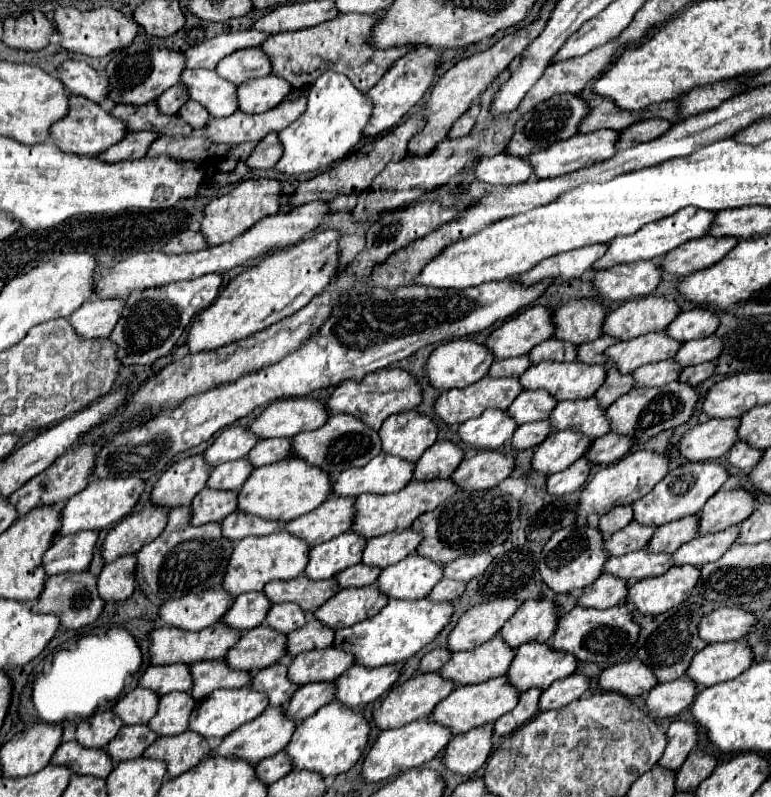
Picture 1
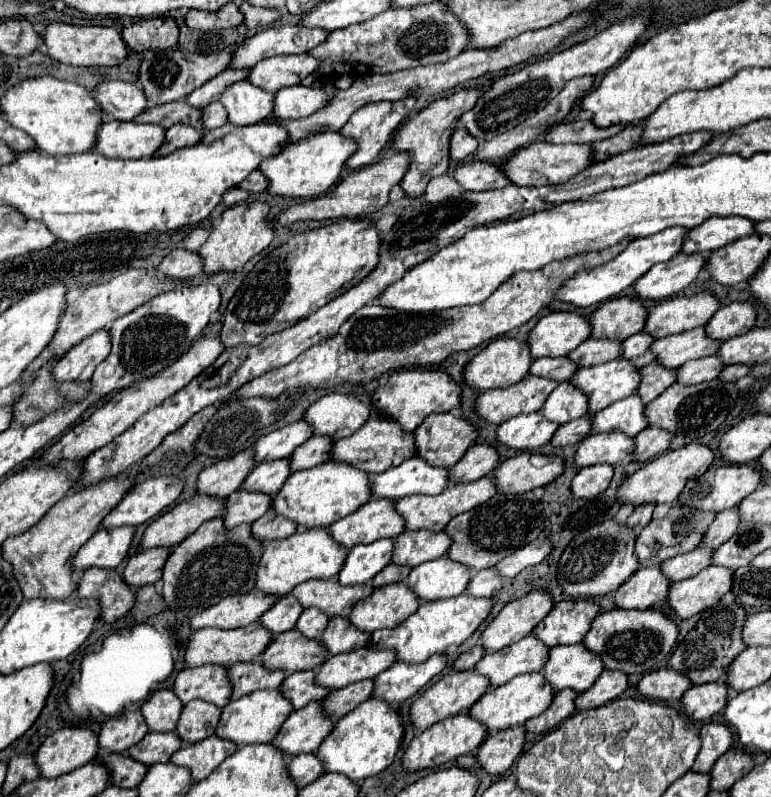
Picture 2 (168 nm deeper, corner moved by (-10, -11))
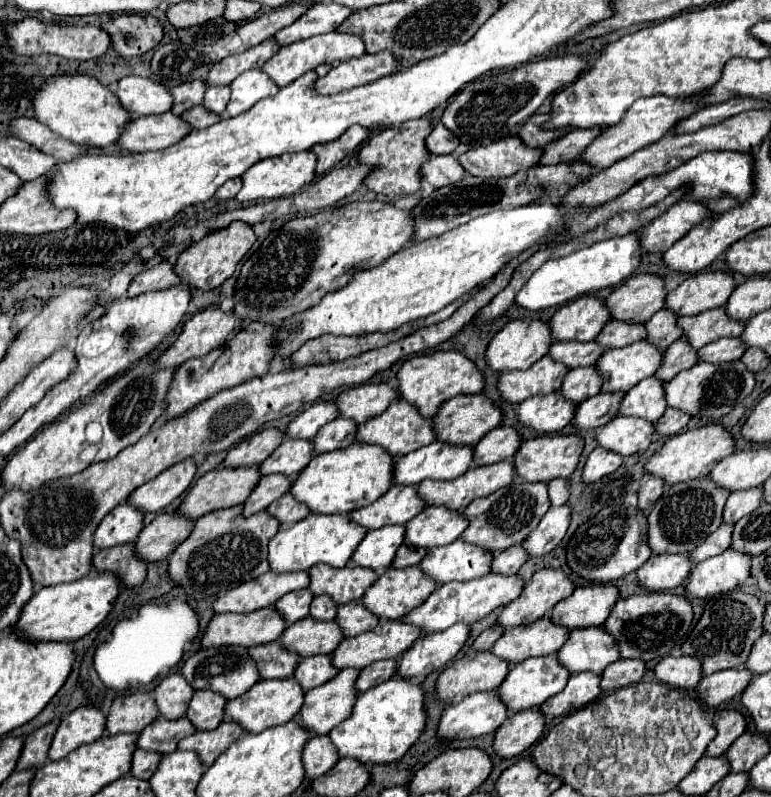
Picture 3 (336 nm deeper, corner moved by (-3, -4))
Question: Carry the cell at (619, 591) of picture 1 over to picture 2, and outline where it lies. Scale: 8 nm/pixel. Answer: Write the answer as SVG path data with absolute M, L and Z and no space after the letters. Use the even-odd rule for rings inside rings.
M639 568L615 592L615 606L621 610L649 610L665 602L669 580L659 568Z

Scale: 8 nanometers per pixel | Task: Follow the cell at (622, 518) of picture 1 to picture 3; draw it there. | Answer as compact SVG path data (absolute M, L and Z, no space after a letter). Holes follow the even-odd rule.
M650 477L644 485L642 485L642 489L640 489L640 499L638 499L638 507L640 509L648 509L654 501L658 501L658 497L662 495L662 489L664 489L664 481L660 479L660 477Z

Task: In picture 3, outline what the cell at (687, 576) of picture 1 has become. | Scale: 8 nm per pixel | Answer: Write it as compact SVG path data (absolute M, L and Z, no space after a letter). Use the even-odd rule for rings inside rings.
M726 549L724 553L698 563L692 569L686 593L692 597L710 597L732 591L750 577L750 555Z

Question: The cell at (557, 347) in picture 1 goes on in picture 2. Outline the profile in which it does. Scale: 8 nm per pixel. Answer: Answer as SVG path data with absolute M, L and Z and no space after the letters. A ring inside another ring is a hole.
M585 340L581 346L575 348L575 352L569 352L567 358L573 360L577 366L597 366L611 362L613 358L621 356L621 342L615 340Z

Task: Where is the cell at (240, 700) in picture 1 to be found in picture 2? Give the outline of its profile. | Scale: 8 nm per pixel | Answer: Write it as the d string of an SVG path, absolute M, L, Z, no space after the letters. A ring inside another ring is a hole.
M259 690L253 694L241 696L239 700L231 700L221 712L221 720L217 724L215 734L223 740L231 740L239 748L247 744L271 742L273 736L279 732L281 724L285 722L285 718L291 714L291 710L293 706L289 704L287 698L281 696L279 690Z

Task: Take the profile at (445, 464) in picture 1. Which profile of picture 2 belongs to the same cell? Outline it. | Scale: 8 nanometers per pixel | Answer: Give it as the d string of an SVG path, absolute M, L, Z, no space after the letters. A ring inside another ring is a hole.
M473 444L461 460L449 468L449 482L475 482L491 474L499 464L499 456L491 446Z

